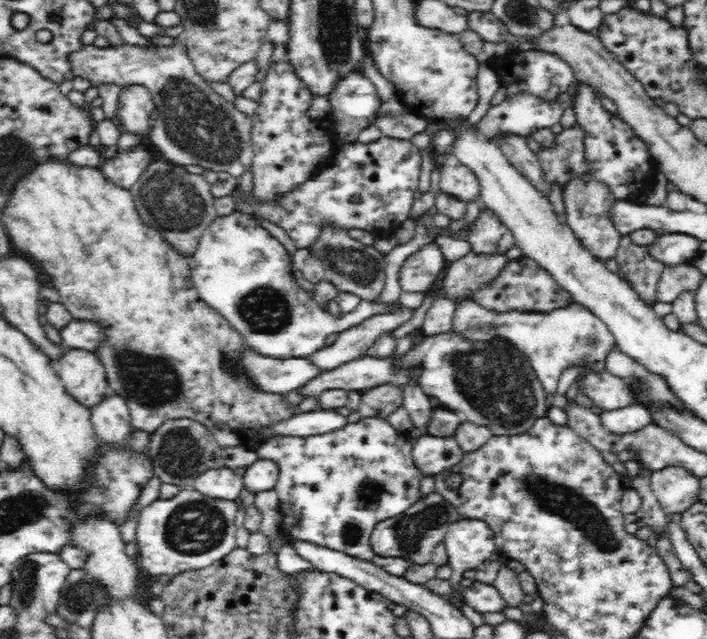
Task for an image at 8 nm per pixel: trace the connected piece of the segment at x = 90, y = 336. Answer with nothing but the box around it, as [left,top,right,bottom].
[57,319,101,351]

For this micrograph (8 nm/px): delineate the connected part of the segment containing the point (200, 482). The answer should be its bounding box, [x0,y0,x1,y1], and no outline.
[190,468,243,500]

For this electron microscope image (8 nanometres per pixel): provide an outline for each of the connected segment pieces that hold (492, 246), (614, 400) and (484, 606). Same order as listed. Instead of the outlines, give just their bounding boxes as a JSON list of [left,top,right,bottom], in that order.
[[467,207,515,251],[580,368,635,410],[463,582,510,613]]

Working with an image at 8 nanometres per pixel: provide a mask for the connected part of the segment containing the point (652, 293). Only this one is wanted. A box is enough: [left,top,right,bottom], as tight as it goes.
[614,234,667,305]

